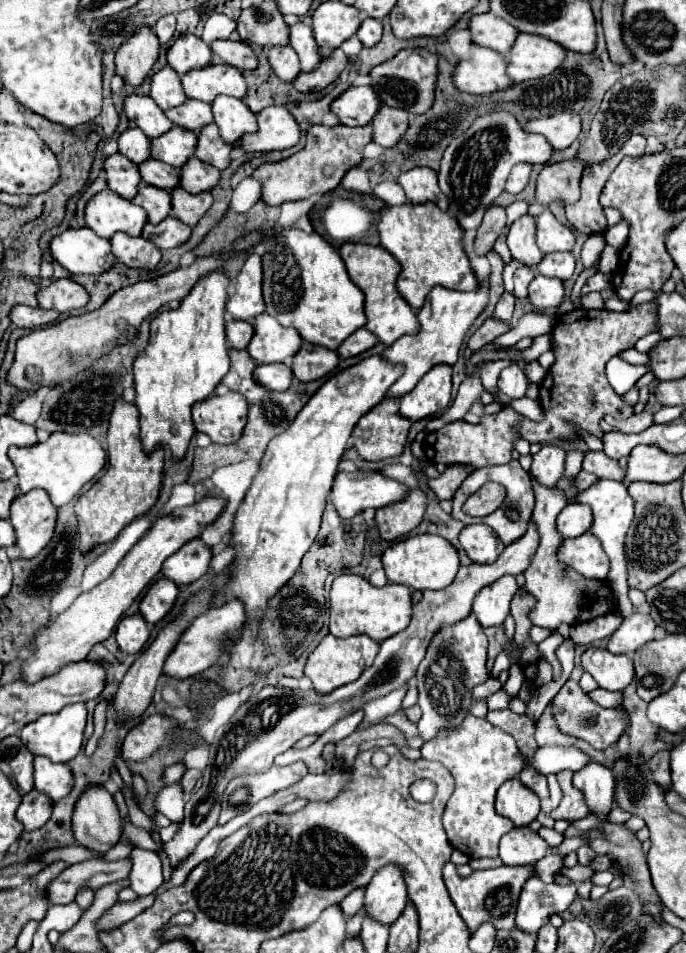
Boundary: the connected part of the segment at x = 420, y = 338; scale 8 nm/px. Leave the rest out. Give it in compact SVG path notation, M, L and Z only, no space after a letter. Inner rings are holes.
M484 278L476 292L458 292L458 290L446 290L442 286L436 286L428 298L424 308L418 312L420 332L414 336L402 336L392 346L388 346L382 352L382 358L390 364L404 366L402 376L390 386L386 392L386 398L402 398L408 392L414 390L414 386L420 382L420 378L438 364L454 366L458 360L458 352L462 346L462 340L468 332L468 328L474 324L478 314L484 310L488 302L488 280Z

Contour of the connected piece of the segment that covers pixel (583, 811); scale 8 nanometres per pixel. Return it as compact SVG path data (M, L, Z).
M562 770L556 774L558 778L558 784L562 788L562 802L556 810L550 812L550 816L554 820L578 820L578 818L584 818L590 814L590 810L586 808L586 802L582 800L582 792L578 792L577 788L574 788L572 782L573 772L570 770Z

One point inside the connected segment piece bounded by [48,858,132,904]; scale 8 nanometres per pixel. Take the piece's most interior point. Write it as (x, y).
(93, 873)

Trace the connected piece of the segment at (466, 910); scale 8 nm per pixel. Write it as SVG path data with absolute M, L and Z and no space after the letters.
M446 862L444 866L446 888L460 916L468 924L470 932L474 932L482 922L494 924L496 930L502 930L502 928L510 930L514 926L514 914L516 914L520 890L530 876L534 876L532 866L500 866L494 870L474 870L468 878L458 876L456 866L452 862Z

